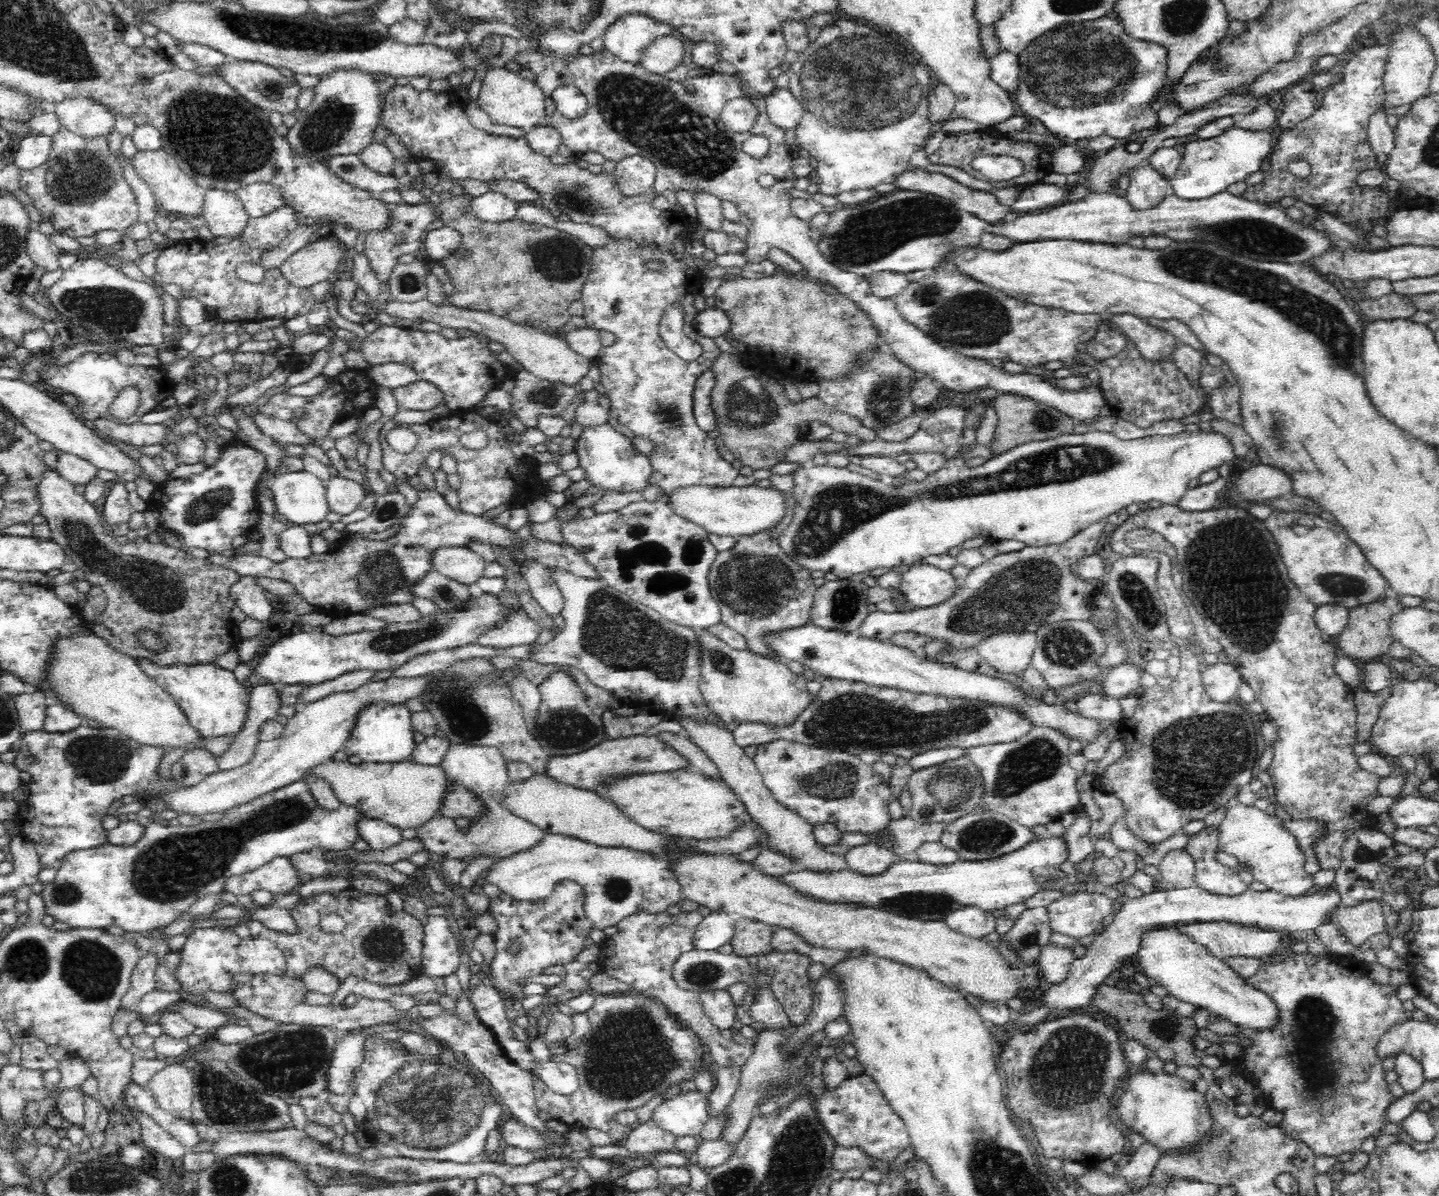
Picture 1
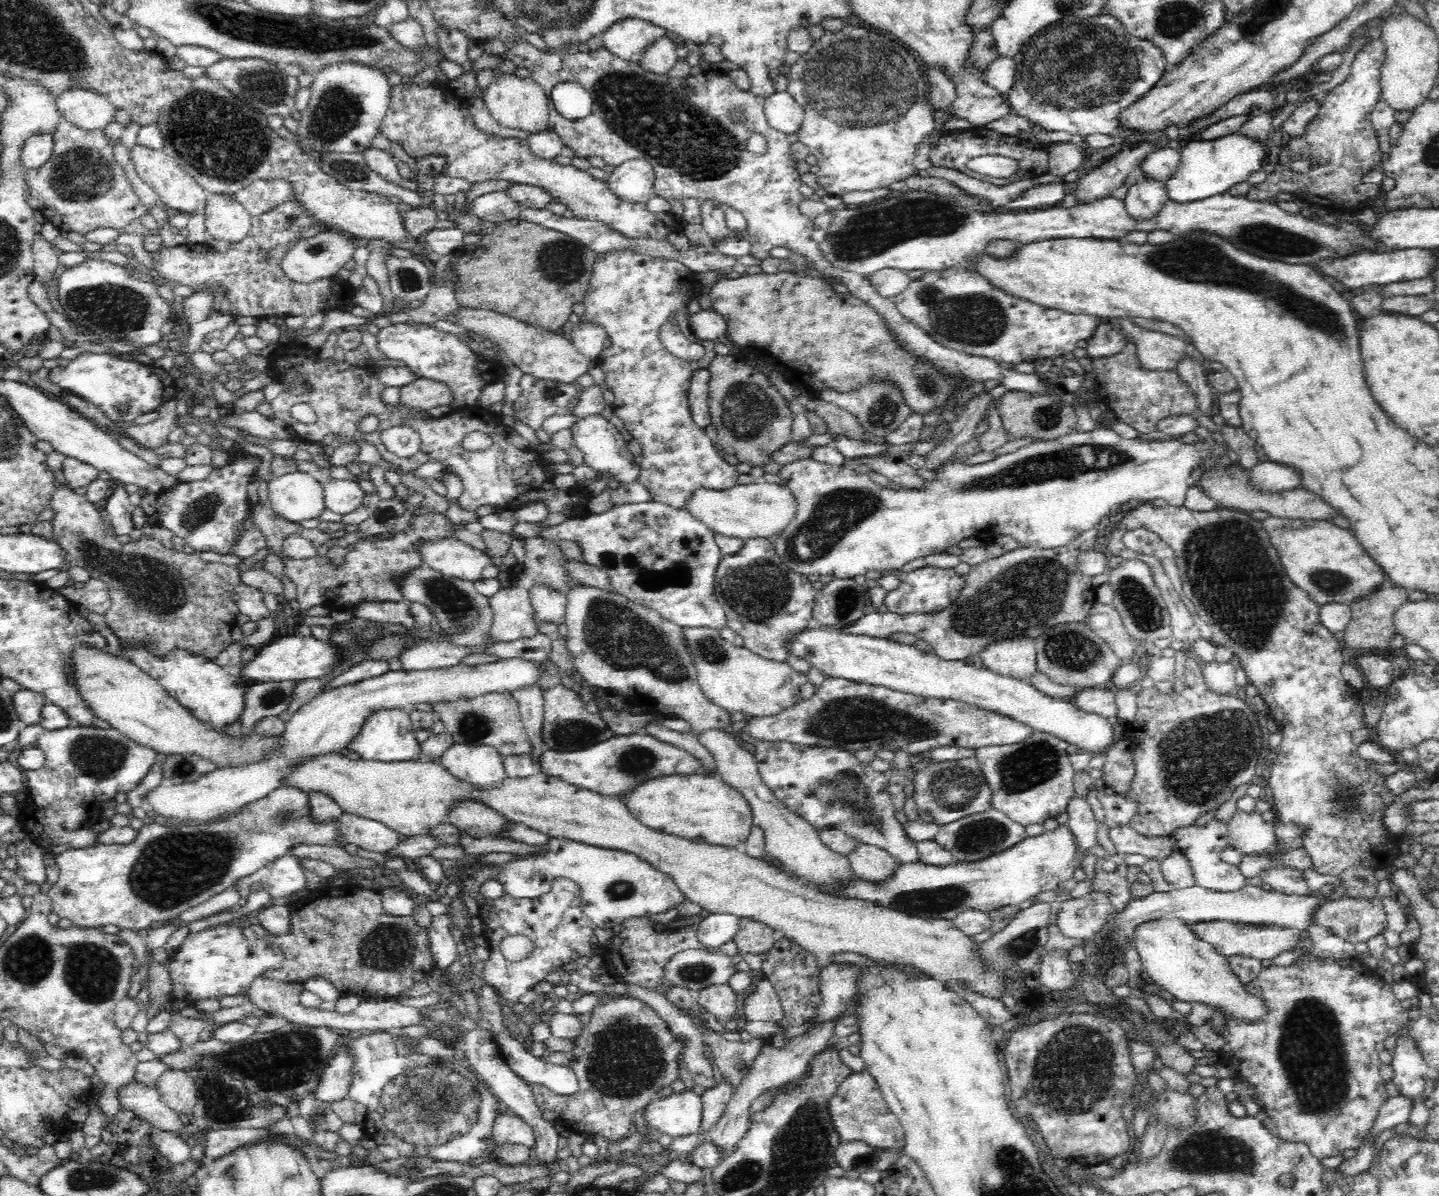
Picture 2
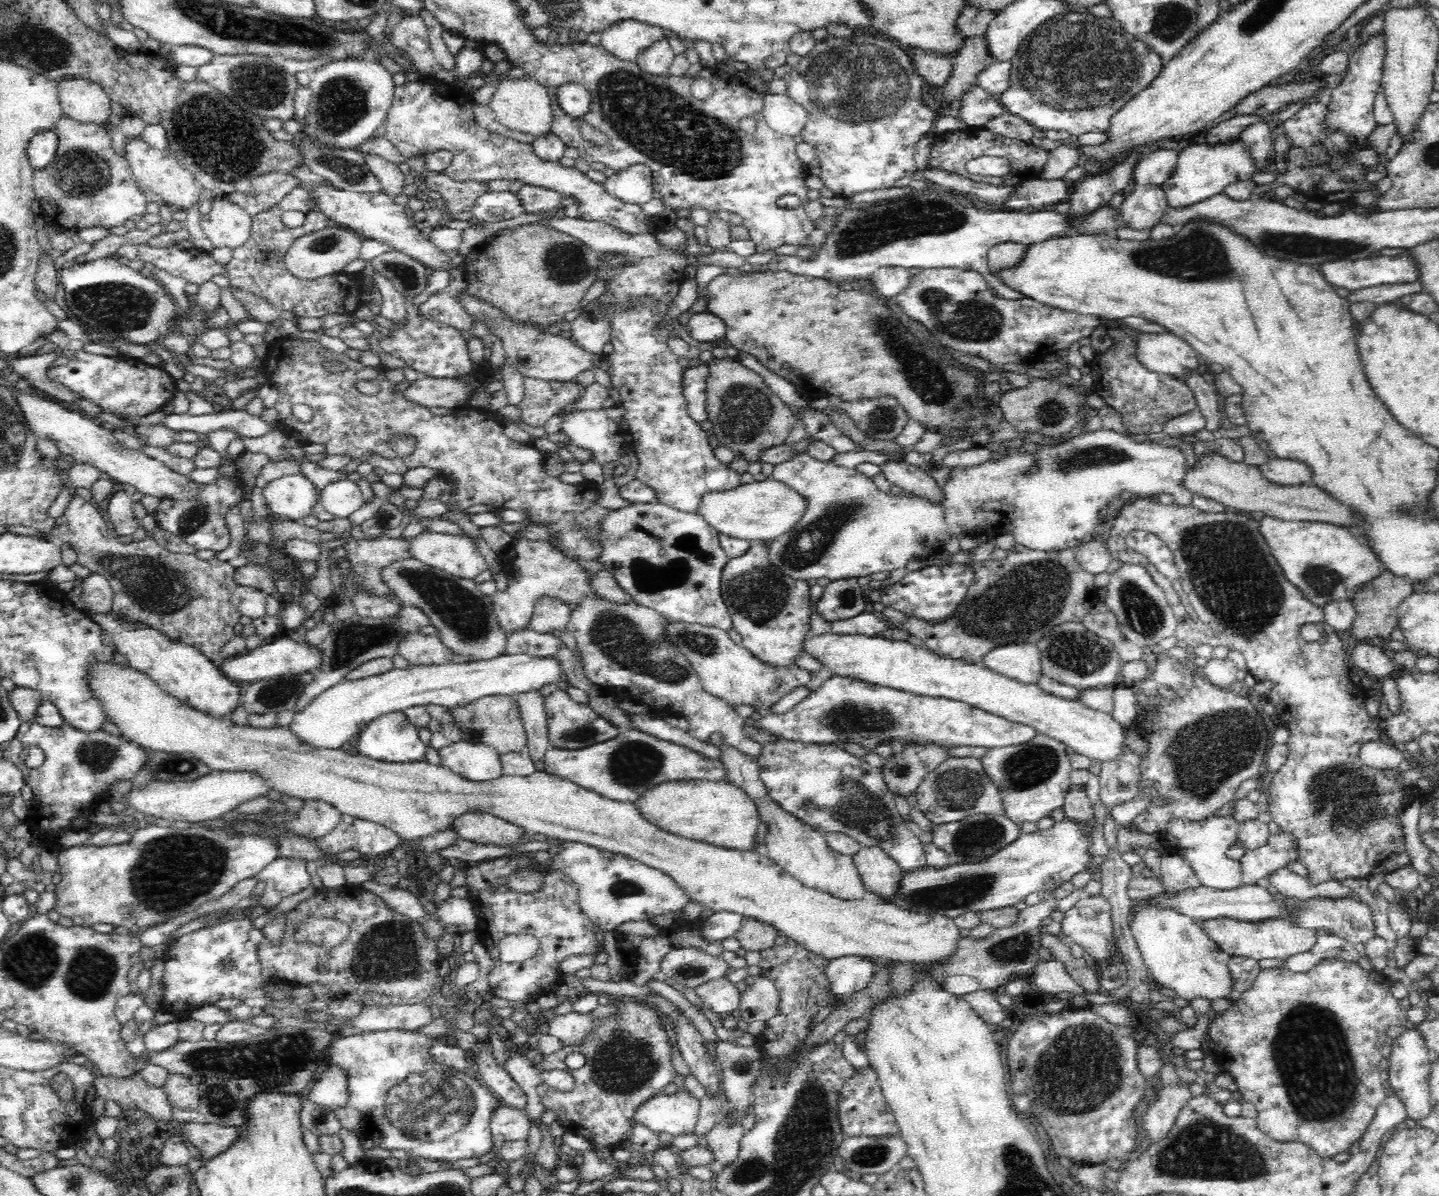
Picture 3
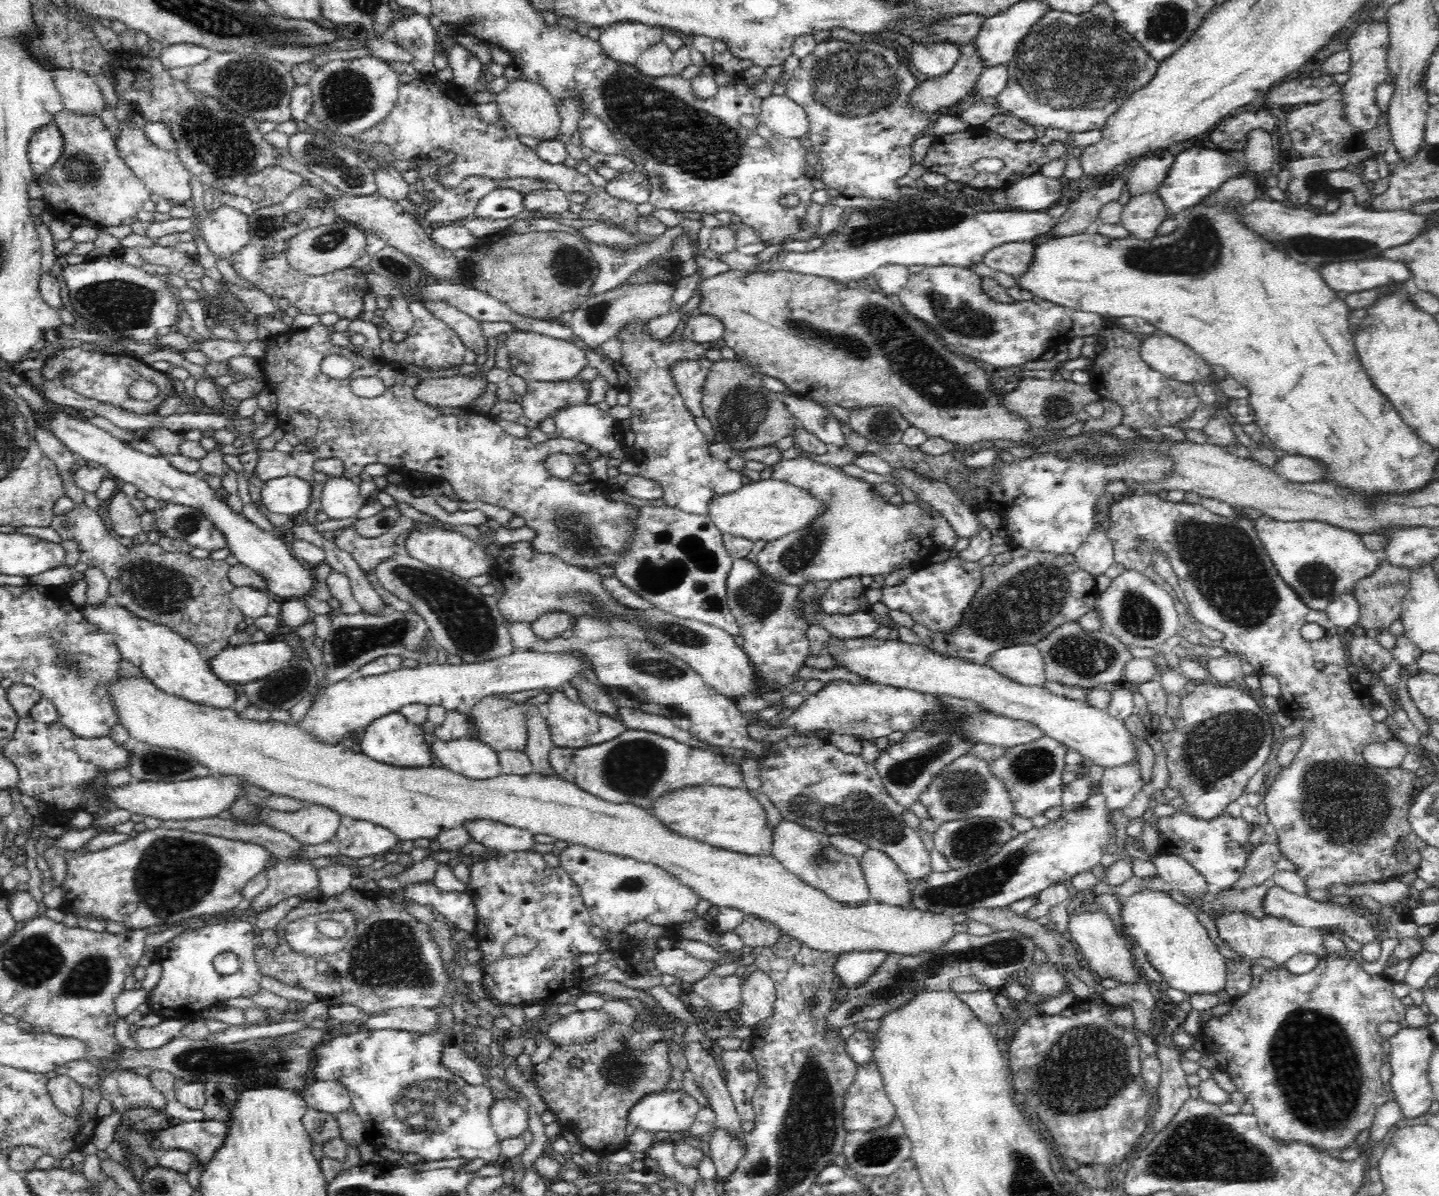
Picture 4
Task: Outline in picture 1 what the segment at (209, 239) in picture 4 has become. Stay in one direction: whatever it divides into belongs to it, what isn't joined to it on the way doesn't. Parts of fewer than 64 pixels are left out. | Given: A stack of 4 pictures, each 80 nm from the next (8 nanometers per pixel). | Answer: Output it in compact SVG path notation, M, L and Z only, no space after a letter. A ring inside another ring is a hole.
M207 189L201 216L216 237L236 238L248 224L248 213L235 191Z

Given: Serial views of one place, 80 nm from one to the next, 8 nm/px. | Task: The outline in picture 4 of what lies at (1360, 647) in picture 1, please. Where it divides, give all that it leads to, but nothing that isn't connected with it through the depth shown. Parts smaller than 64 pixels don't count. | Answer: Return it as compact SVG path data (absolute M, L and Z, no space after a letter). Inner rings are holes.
M1382 560L1376 572L1368 578L1362 578L1355 584L1353 592L1356 602L1359 604L1360 616L1356 621L1358 628L1364 632L1370 630L1381 630L1386 632L1390 626L1400 618L1401 604L1410 590L1411 572L1403 568L1394 568L1387 560Z

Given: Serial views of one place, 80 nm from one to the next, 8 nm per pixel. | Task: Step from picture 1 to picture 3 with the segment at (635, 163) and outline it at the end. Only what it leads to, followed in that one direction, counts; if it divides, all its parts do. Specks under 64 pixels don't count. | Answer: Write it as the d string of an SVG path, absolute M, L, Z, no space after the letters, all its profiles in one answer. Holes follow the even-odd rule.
M631 164L608 177L604 188L624 202L644 204L653 198L652 171L646 164Z

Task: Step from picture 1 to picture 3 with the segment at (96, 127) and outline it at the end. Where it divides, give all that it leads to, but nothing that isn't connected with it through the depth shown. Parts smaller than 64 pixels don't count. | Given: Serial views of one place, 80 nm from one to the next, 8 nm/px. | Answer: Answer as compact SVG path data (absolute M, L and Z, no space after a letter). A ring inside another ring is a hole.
M68 80L57 85L63 116L80 124L105 125L112 114L110 97L89 80Z

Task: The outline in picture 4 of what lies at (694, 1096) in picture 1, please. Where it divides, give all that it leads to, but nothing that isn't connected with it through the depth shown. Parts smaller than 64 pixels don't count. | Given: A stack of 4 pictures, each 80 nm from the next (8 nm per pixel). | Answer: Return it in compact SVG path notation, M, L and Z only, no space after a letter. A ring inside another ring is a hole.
M664 1090L642 1098L628 1114L630 1129L671 1132L675 1138L686 1135L698 1114L700 1104L684 1090Z

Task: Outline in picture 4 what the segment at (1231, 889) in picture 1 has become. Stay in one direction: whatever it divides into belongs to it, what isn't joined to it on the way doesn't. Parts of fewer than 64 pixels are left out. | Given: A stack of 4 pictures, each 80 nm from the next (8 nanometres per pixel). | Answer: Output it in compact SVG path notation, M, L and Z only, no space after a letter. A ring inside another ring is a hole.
M1173 814L1158 820L1158 855L1175 855L1186 860L1213 890L1226 890L1240 880L1248 858L1247 834L1249 823L1241 816L1216 815L1208 820L1200 820L1187 814Z

